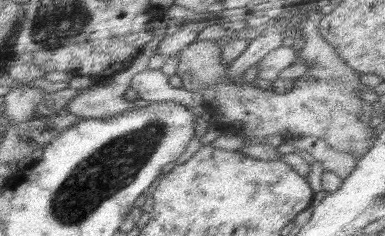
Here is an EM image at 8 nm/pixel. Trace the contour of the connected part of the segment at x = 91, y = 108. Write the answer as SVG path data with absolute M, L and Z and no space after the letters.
M150 44L121 72L113 76L111 85L95 86L79 90L79 96L71 98L63 106L69 114L79 115L83 119L109 118L131 108L140 106L137 99L130 97L131 78L147 69L149 58L155 46Z

